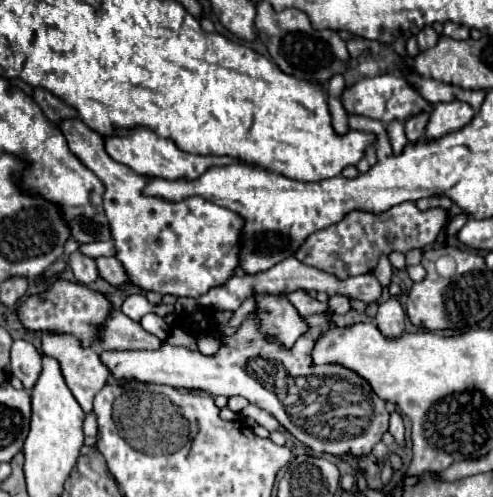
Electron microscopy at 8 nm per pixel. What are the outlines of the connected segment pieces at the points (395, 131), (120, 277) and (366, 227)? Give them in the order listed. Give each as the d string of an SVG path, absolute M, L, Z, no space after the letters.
M391 121L387 125L387 137L391 141L391 147L393 147L393 153L399 155L403 151L403 147L407 145L407 137L403 133L403 125L399 121Z
M97 257L97 269L99 269L99 275L115 287L131 283L127 271L115 257Z
M403 203L391 207L387 213L375 215L367 211L353 211L337 225L331 225L323 231L315 231L295 253L295 257L315 269L327 271L335 277L353 277L371 273L377 267L381 255L389 255L393 251L407 253L411 249L423 249L431 245L439 231L449 221L449 213L443 209L419 211L415 203Z

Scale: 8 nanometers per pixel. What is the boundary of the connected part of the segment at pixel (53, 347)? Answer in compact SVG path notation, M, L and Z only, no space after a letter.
M45 333L43 335L43 353L47 357L53 357L53 359L59 361L63 379L65 379L67 387L71 389L73 397L77 399L77 403L81 405L81 409L85 413L91 413L93 411L93 397L101 391L101 387L109 379L107 367L99 361L99 355L91 347L83 349L79 345L79 341L75 341L75 337L71 337L71 335L55 335L55 333Z

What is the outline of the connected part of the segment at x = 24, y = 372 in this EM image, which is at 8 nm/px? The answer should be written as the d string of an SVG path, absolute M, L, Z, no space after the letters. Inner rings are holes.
M15 341L11 347L11 373L21 379L23 387L27 391L33 389L33 385L39 379L41 373L41 355L39 351L27 343L27 341Z

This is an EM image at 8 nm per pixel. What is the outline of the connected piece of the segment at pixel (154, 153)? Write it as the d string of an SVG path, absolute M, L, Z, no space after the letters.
M135 127L131 129L131 133L127 135L119 135L113 133L109 137L103 137L105 141L105 151L107 155L117 161L123 163L127 167L131 167L135 173L139 175L149 175L149 177L163 177L163 179L197 179L199 175L203 175L209 167L213 165L229 165L229 163L239 163L237 159L229 159L229 157L205 157L205 155L193 155L193 153L185 153L179 147L175 147L175 143L171 139L165 137L157 137L151 129L147 127Z

